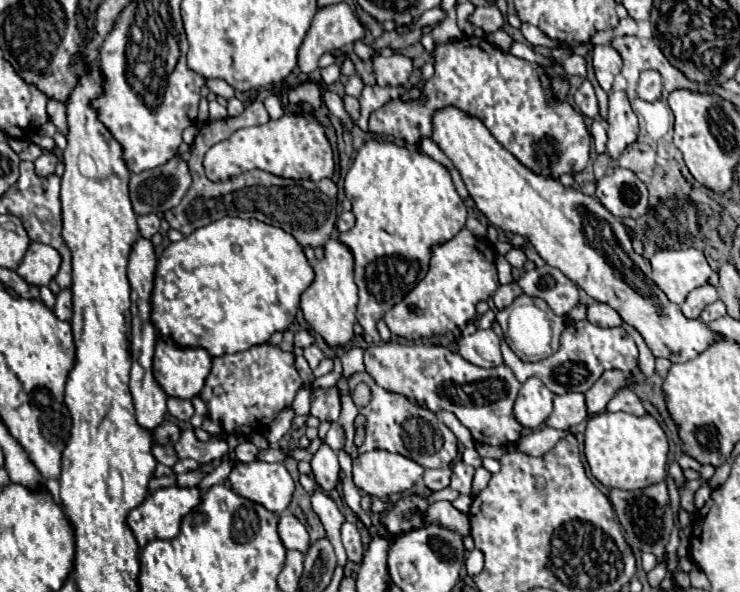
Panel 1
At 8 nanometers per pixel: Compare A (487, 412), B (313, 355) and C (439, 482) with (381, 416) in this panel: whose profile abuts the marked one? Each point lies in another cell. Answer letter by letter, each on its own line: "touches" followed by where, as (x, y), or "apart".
A: touches (398, 392)
B: apart
C: touches (436, 467)

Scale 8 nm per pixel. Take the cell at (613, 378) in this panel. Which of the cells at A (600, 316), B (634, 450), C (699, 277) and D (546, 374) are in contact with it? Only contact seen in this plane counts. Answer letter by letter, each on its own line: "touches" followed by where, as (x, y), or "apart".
A: apart
B: touches (598, 413)
C: apart
D: touches (605, 372)

